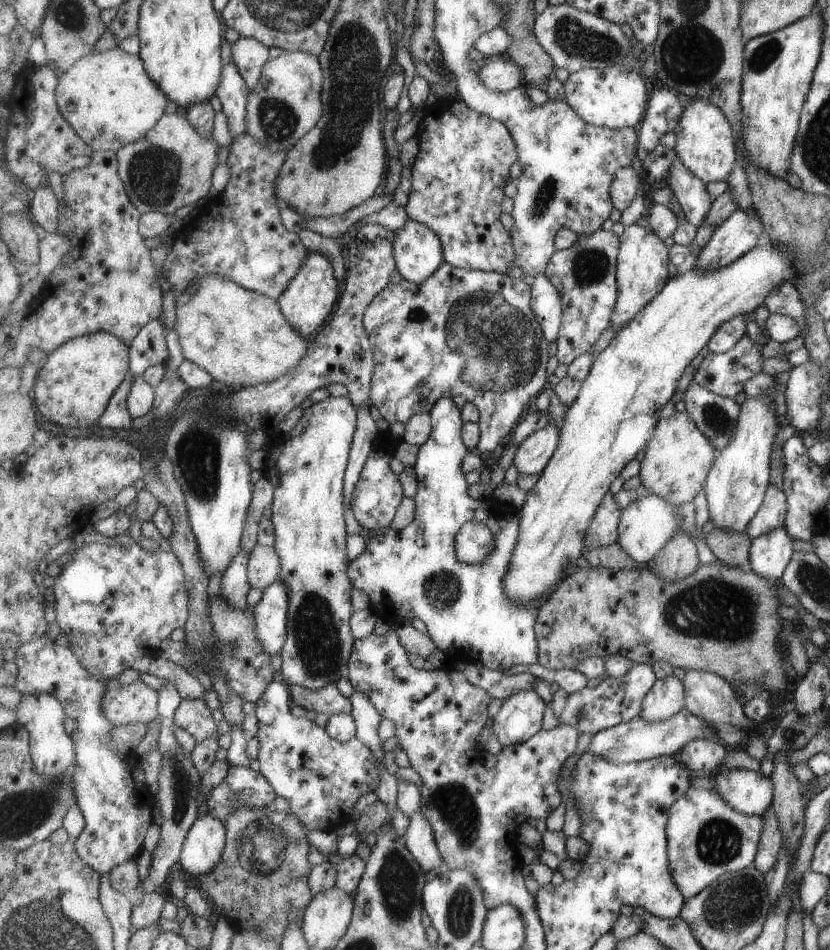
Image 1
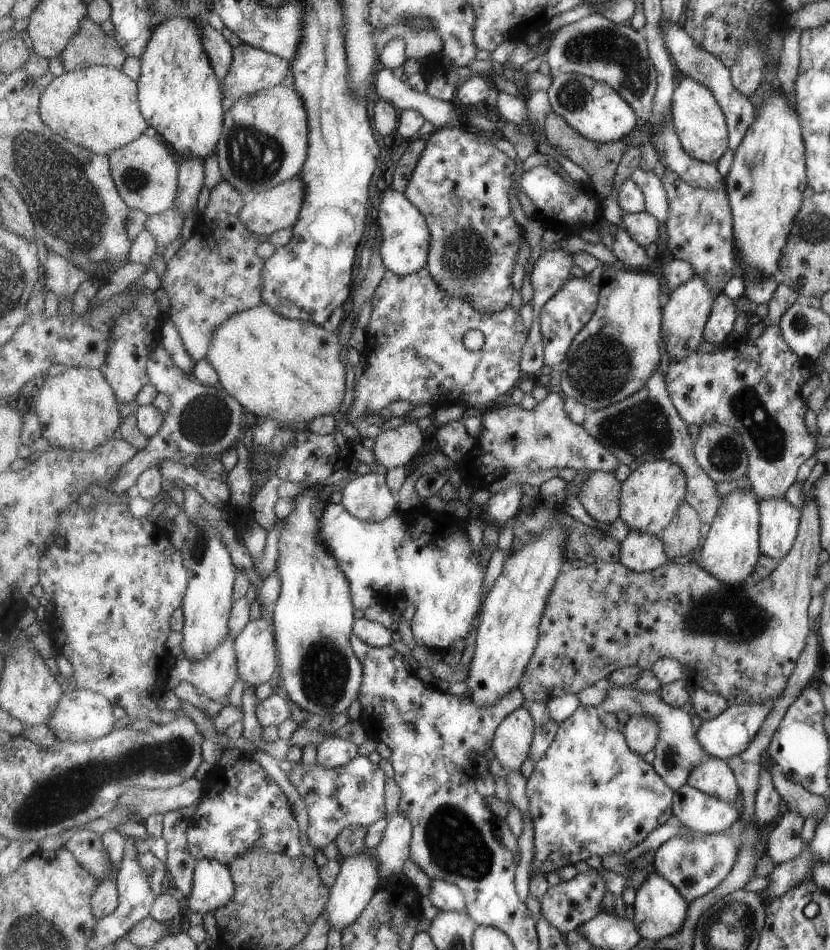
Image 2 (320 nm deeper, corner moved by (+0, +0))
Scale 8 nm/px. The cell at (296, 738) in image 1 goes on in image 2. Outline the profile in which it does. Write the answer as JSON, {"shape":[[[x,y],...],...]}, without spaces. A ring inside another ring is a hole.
{"shape":[[[358,754],[348,765],[334,769],[325,768],[316,762],[310,770],[307,770],[297,762],[288,778],[302,795],[308,809],[307,836],[310,850],[325,848],[348,826],[371,826],[388,812],[386,807],[388,778],[377,764],[373,764],[367,758],[367,755]]]}

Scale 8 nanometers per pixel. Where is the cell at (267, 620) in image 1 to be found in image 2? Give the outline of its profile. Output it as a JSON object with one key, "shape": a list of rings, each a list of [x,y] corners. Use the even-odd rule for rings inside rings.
{"shape":[[[265,618],[251,620],[236,638],[238,671],[240,677],[253,687],[273,683],[277,670],[278,649],[274,624]]]}

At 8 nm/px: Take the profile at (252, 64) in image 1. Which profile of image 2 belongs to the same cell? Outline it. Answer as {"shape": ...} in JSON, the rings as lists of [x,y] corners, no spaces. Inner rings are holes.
{"shape":[[[245,42],[234,47],[233,62],[224,80],[225,96],[234,101],[277,86],[289,74],[289,61]]]}

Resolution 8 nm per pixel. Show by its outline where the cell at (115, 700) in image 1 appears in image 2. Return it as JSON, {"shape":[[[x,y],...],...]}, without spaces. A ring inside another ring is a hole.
{"shape":[[[75,689],[68,692],[65,690],[48,722],[48,727],[57,736],[57,740],[80,743],[94,741],[107,736],[115,728],[113,706],[114,704],[104,694],[89,689]]]}

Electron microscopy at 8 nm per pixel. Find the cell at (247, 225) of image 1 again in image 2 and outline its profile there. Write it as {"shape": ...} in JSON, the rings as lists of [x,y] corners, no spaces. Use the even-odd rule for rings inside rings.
{"shape":[[[225,178],[211,189],[207,207],[197,217],[191,236],[167,262],[166,270],[161,276],[161,287],[168,293],[171,302],[169,320],[176,324],[186,349],[196,362],[207,358],[214,334],[225,321],[230,320],[231,315],[264,302],[262,280],[266,259],[255,254],[255,248],[259,246],[259,235],[250,231],[240,218],[240,210],[249,199]]]}

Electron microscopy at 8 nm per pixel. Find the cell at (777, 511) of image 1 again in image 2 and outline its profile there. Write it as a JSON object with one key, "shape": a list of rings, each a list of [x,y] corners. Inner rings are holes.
{"shape":[[[779,281],[775,294],[769,302],[769,312],[762,320],[766,325],[762,335],[756,339],[741,340],[736,345],[725,345],[724,350],[714,353],[693,353],[685,361],[669,362],[666,381],[674,405],[688,424],[699,427],[709,423],[725,423],[735,427],[743,435],[750,456],[749,478],[753,492],[760,499],[783,497],[793,485],[795,470],[813,454],[813,437],[807,434],[803,416],[805,416],[805,398],[799,394],[801,386],[809,378],[809,360],[801,358],[790,349],[779,328],[781,315],[795,301],[800,301],[796,288]]]}

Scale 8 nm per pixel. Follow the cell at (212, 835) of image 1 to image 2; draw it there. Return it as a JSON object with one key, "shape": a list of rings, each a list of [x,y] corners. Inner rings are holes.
{"shape":[[[201,859],[194,874],[194,889],[185,900],[187,911],[202,915],[229,905],[236,895],[236,884],[229,866],[215,859]]]}

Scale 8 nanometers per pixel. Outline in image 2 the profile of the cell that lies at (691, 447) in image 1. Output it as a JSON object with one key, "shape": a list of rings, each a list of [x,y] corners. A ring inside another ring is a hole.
{"shape":[[[667,459],[643,462],[622,482],[620,518],[630,530],[661,536],[661,532],[674,520],[679,505],[686,500],[687,485],[687,475],[678,464]]]}

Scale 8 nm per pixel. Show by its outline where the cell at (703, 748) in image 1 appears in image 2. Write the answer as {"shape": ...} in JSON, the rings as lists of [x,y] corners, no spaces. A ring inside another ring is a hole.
{"shape":[[[711,757],[694,769],[688,784],[704,793],[723,799],[723,802],[741,804],[742,791],[727,759]]]}

